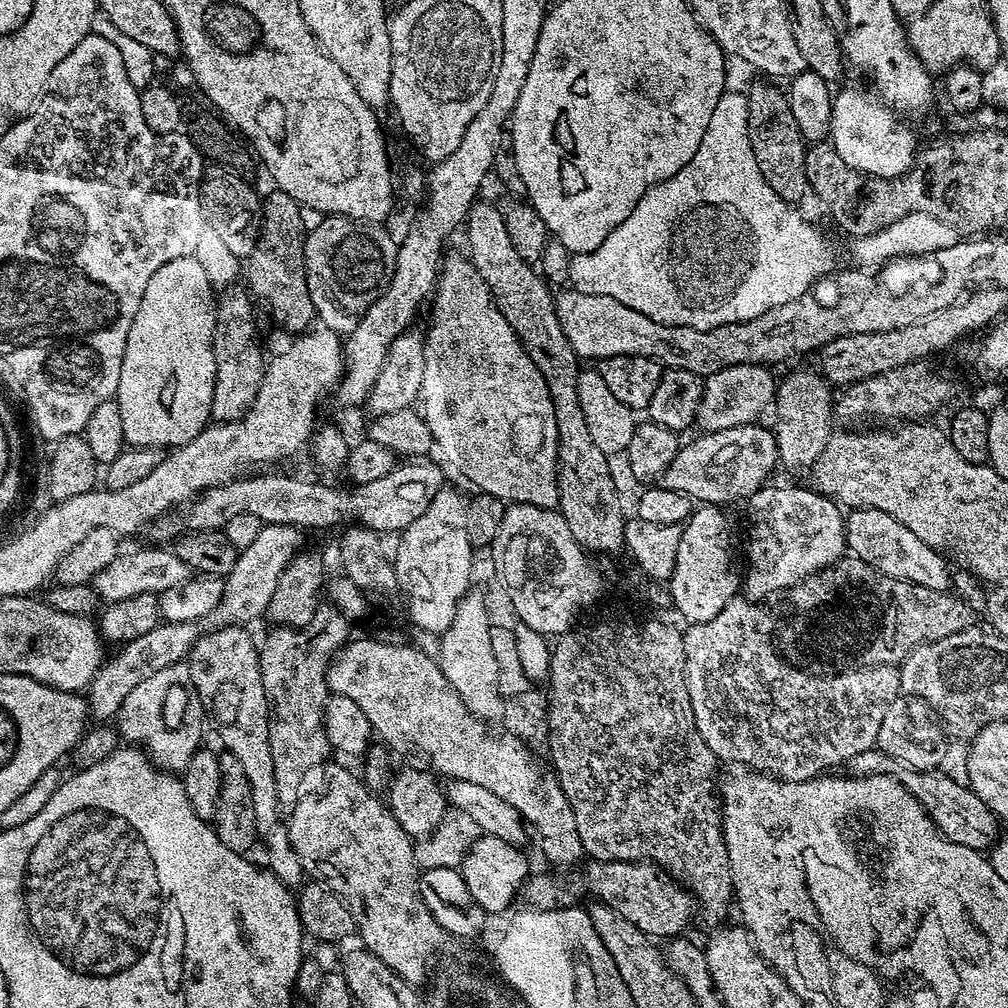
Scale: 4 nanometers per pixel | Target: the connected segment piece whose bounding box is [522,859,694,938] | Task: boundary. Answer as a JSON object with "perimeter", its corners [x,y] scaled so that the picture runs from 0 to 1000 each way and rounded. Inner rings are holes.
{"perimeter":[[[584,852],[582,857],[583,862],[576,867],[575,873],[571,869],[551,869],[548,865],[525,868],[518,882],[518,889],[524,892],[523,900],[534,905],[566,901],[580,881],[588,889],[588,894],[608,901],[617,911],[621,911],[621,915],[633,919],[633,923],[648,931],[674,930],[679,925],[678,921],[686,915],[687,909],[688,913],[687,888],[676,877],[671,876],[658,861],[625,853]]]}

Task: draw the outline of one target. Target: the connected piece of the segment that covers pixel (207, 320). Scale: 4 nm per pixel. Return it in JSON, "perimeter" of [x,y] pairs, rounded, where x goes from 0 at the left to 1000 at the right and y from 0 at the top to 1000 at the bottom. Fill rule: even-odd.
{"perimeter":[[[189,253],[173,256],[173,260],[165,260],[165,264],[153,268],[153,276],[145,280],[145,288],[139,291],[139,303],[135,305],[131,322],[127,327],[113,394],[119,408],[124,441],[174,446],[206,424],[212,387],[211,313],[212,287]]]}

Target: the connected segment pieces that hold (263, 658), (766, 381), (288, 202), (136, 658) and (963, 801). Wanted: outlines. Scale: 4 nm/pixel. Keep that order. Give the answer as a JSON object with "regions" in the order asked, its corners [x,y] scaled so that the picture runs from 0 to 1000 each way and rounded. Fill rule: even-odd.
{"regions":[[[[321,597],[299,623],[274,621],[262,636],[257,636],[258,672],[266,693],[268,752],[274,766],[274,785],[283,799],[294,797],[300,778],[296,768],[307,766],[326,749],[321,727],[321,698],[327,689],[325,660],[347,634],[345,618],[344,610],[330,598]]],[[[733,361],[697,374],[689,424],[694,424],[695,430],[711,429],[753,418],[754,408],[761,401],[763,404],[770,392],[772,377],[766,374],[766,369],[765,364],[756,361]]],[[[270,188],[267,194],[261,195],[258,235],[254,237],[253,254],[250,254],[241,276],[249,297],[270,313],[270,317],[276,324],[287,325],[290,331],[305,326],[309,322],[306,320],[311,320],[313,312],[302,275],[304,230],[303,227],[298,227],[298,210],[300,211],[299,203],[280,189]]],[[[160,617],[153,625],[128,635],[116,646],[119,647],[116,651],[108,650],[95,666],[95,671],[89,678],[90,701],[114,703],[123,690],[129,688],[133,681],[137,681],[137,677],[158,672],[163,669],[159,667],[165,666],[170,659],[175,659],[178,655],[180,658],[186,652],[191,637],[200,630],[200,623],[197,622],[199,620],[194,617],[181,617],[180,619]]],[[[870,740],[860,742],[855,748],[847,748],[847,752],[841,754],[839,762],[846,771],[884,768],[890,774],[898,776],[909,774],[909,779],[906,777],[903,785],[909,789],[910,796],[921,805],[921,811],[925,813],[925,818],[930,825],[942,835],[950,835],[954,839],[962,839],[969,843],[980,843],[993,828],[993,814],[988,813],[982,800],[978,800],[978,796],[974,796],[974,792],[970,792],[970,788],[966,788],[959,777],[952,775],[951,778],[946,771],[936,770],[936,765],[913,765],[904,762]]]]}

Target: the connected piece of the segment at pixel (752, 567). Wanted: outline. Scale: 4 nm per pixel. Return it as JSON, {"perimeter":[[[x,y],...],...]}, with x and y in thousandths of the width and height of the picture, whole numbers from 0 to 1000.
{"perimeter":[[[753,484],[742,493],[742,529],[738,532],[738,556],[742,559],[742,568],[737,568],[736,583],[747,596],[754,597],[757,591],[766,591],[769,587],[785,584],[787,579],[798,575],[804,569],[813,567],[823,560],[829,559],[838,551],[837,516],[834,505],[828,496],[814,492],[813,488],[802,484]]]}

